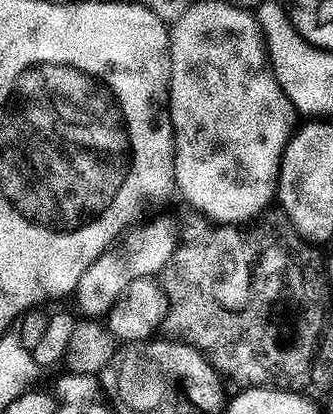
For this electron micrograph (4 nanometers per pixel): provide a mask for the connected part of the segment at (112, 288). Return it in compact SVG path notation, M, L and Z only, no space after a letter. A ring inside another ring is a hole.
M153 218L150 222L142 221L121 235L109 249L105 250L83 272L75 291L75 299L81 305L81 314L100 319L108 315L110 308L119 300L123 288L131 284L131 280L151 278L160 275L179 245L179 226L169 218ZM142 225L142 226L141 226Z

